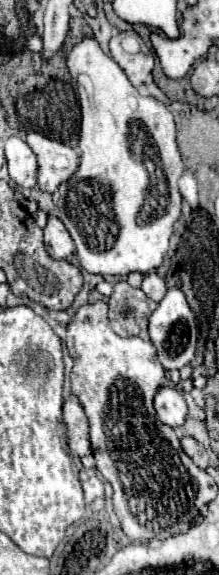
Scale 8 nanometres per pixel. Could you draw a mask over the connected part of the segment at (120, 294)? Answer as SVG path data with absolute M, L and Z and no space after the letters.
M117 281L109 297L109 325L121 337L139 335L155 307L157 303L141 289L131 287L127 281Z

